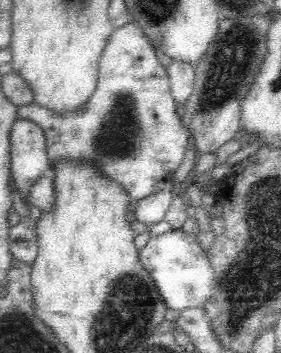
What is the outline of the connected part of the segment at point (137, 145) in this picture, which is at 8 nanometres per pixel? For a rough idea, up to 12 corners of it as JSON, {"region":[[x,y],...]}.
{"region":[[109,38],[95,91],[16,118],[50,166],[93,159],[137,201],[174,184],[191,136],[156,46]]}

